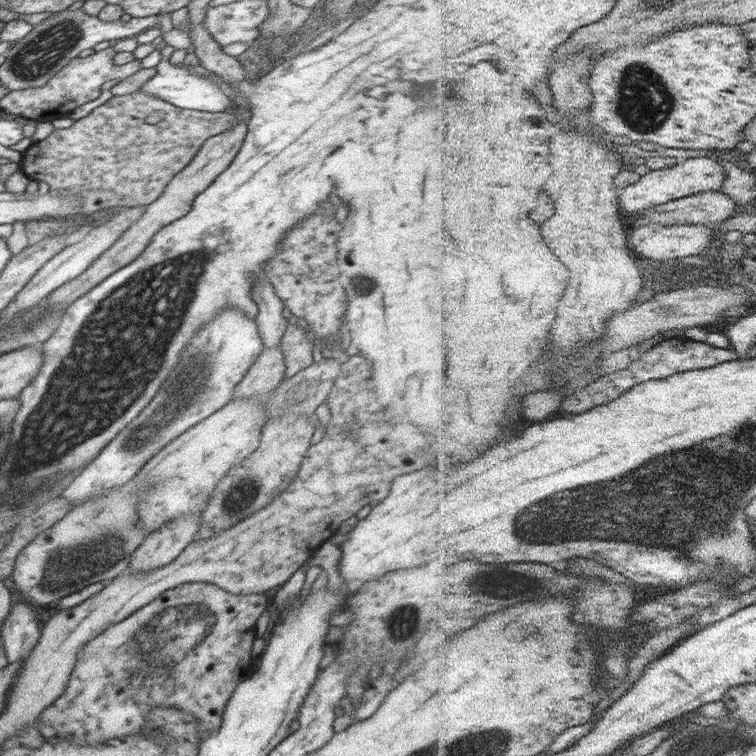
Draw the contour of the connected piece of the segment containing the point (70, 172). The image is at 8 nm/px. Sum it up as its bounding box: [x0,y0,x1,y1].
[20,90,240,217]

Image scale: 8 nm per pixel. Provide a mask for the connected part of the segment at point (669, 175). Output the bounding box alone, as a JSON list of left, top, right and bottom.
[621,155,727,220]

